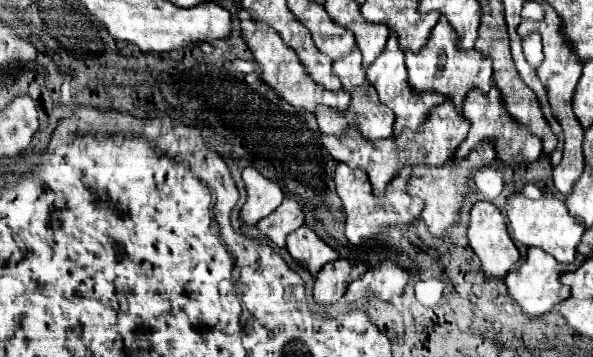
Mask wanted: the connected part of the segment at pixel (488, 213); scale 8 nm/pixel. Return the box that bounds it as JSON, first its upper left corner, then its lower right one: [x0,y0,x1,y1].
[468,201,520,277]

